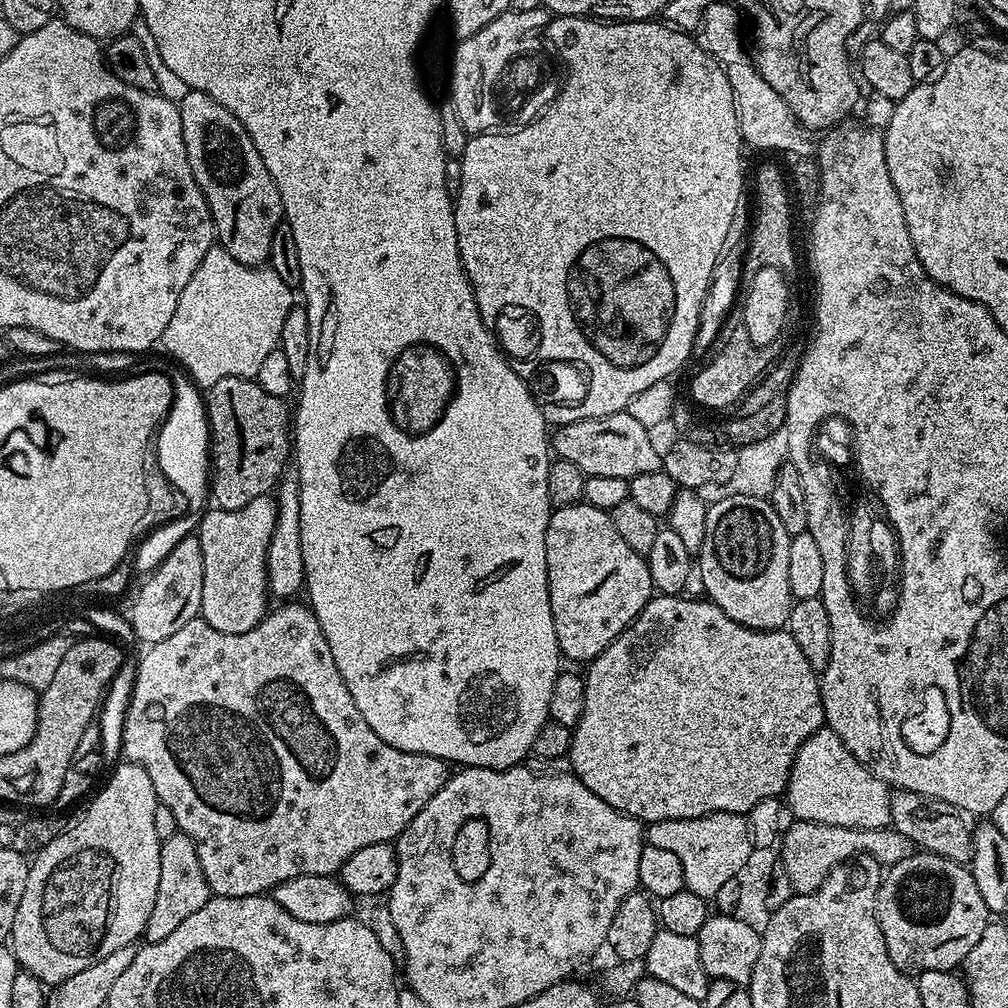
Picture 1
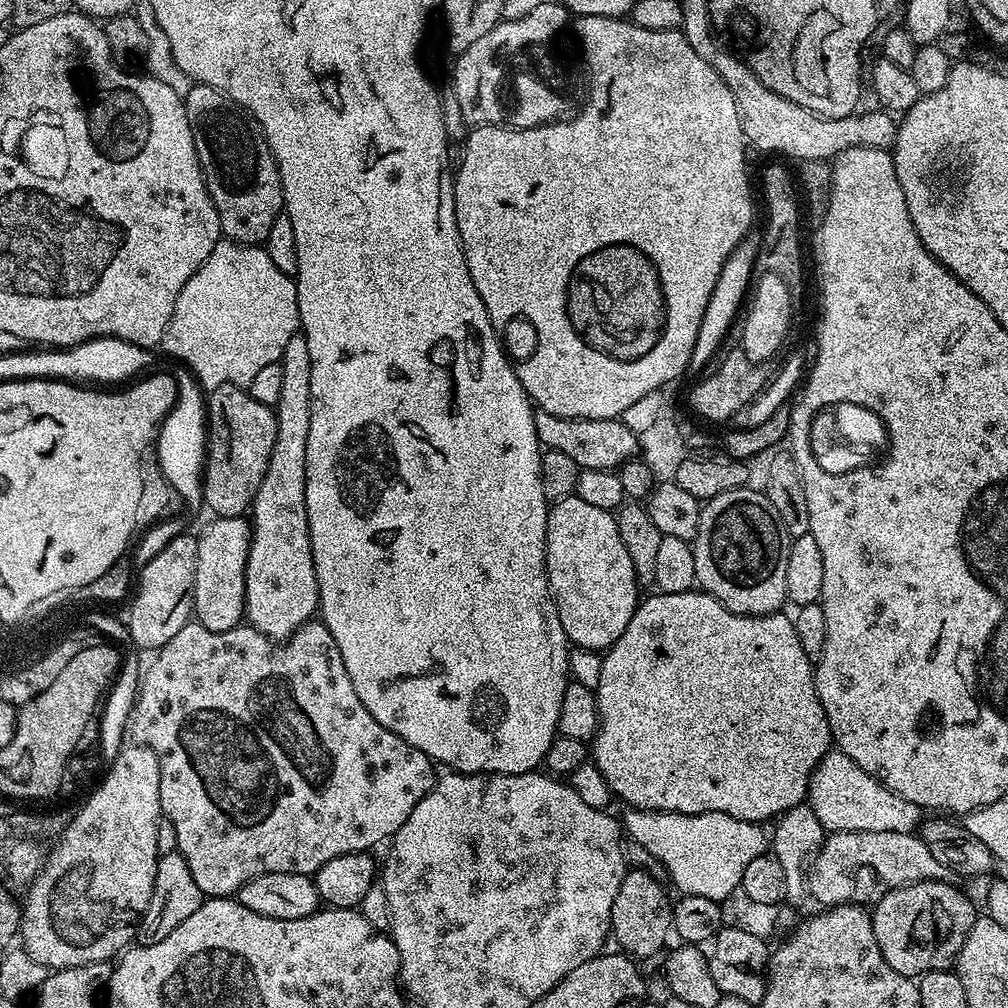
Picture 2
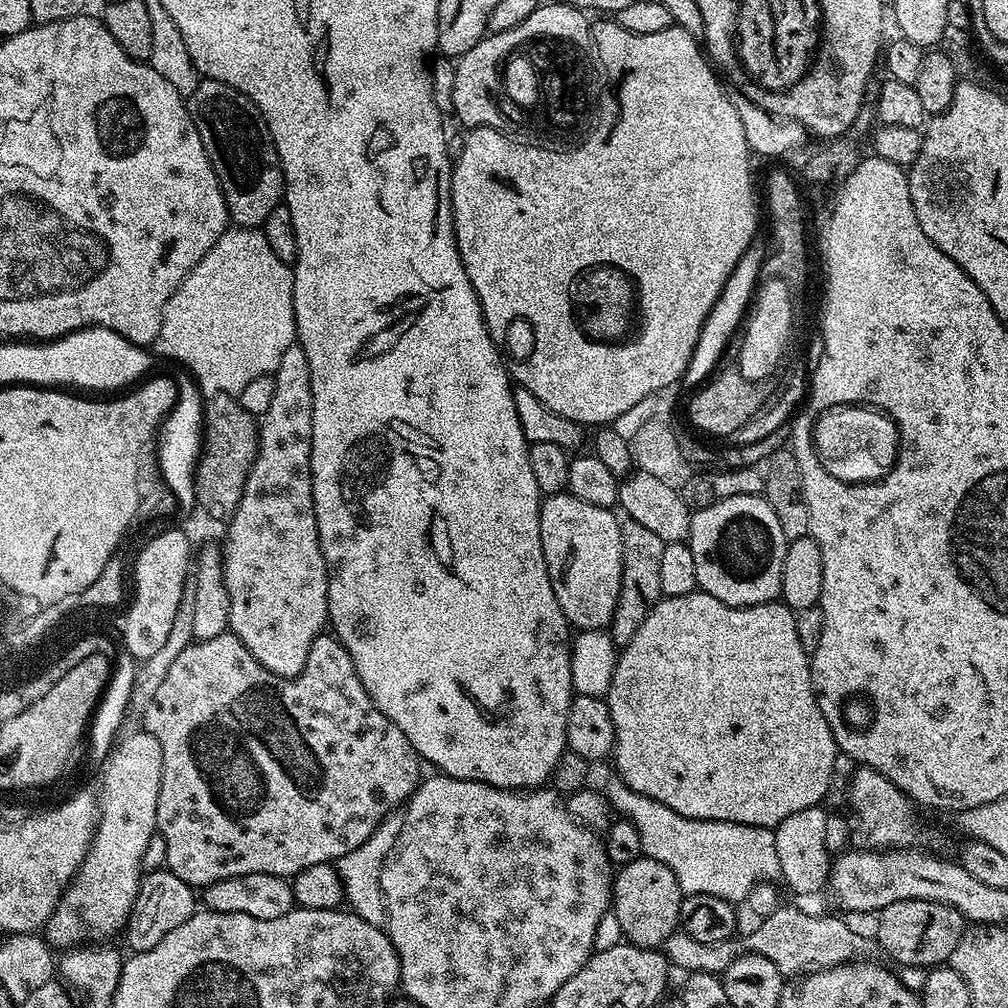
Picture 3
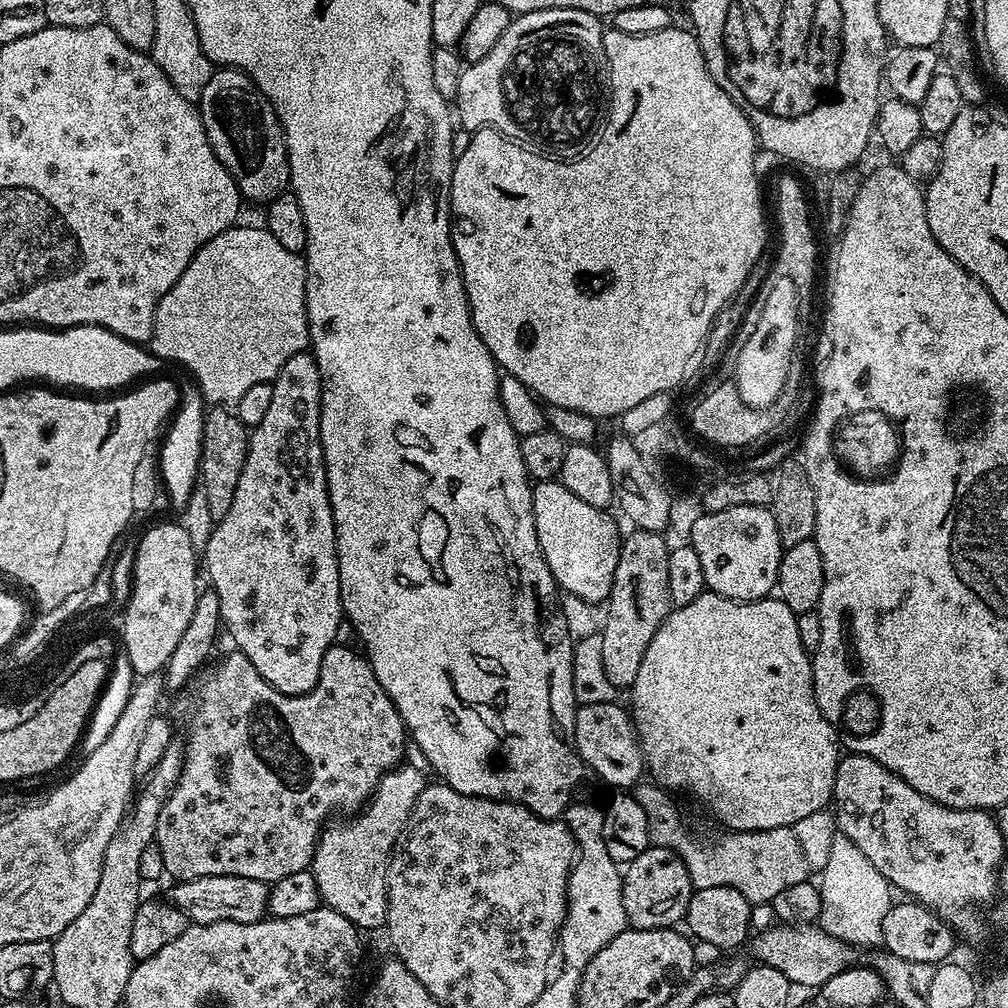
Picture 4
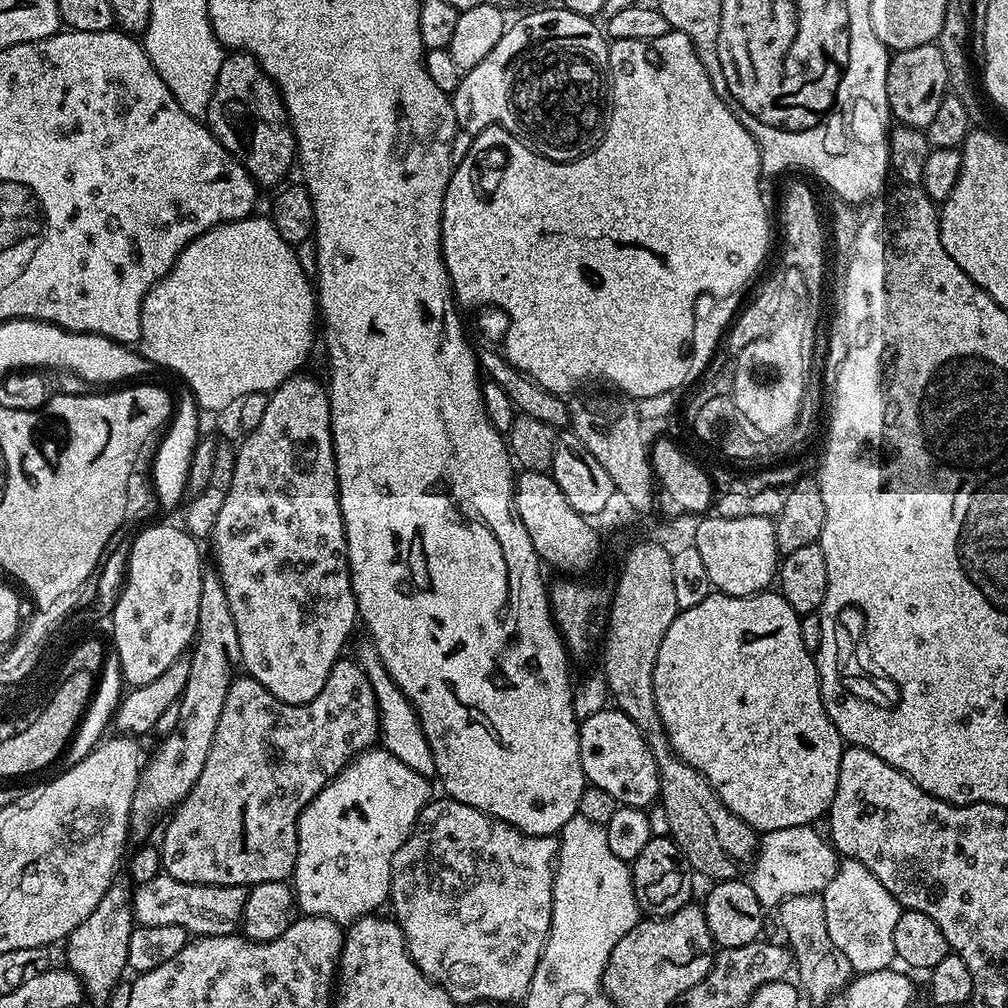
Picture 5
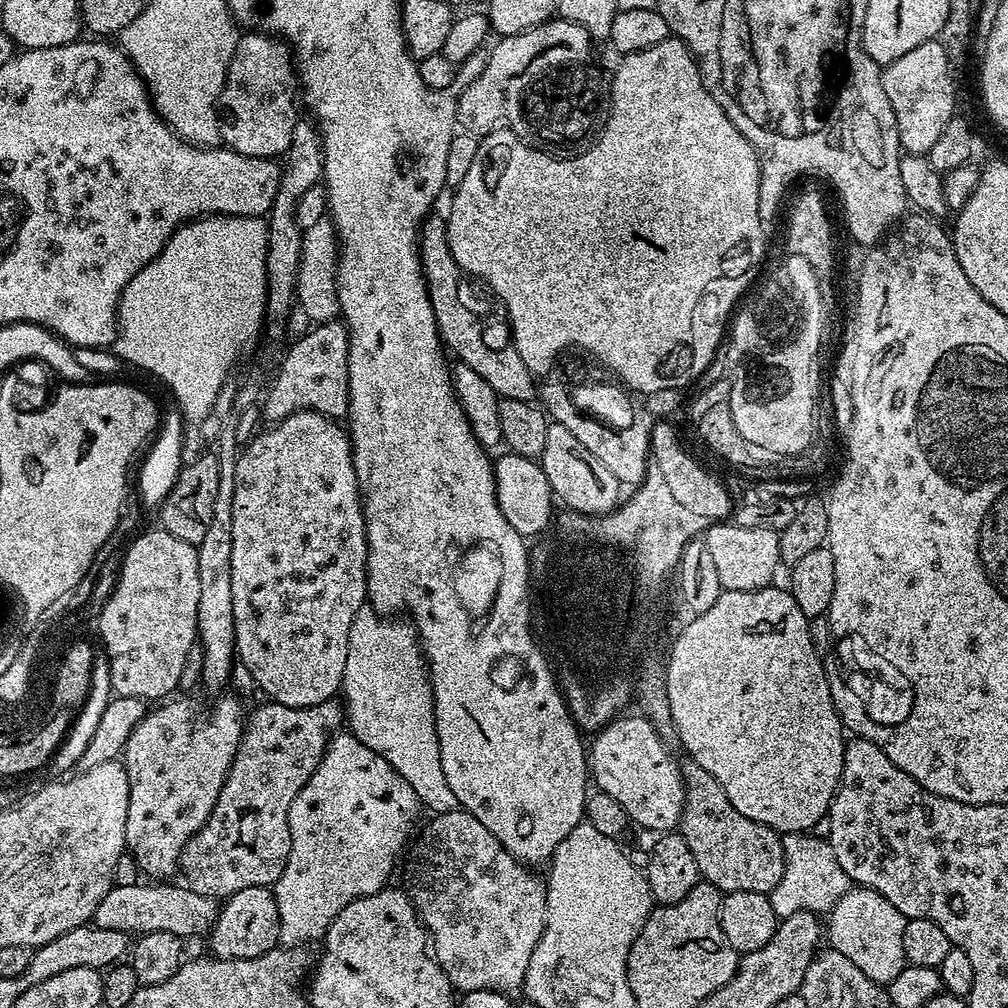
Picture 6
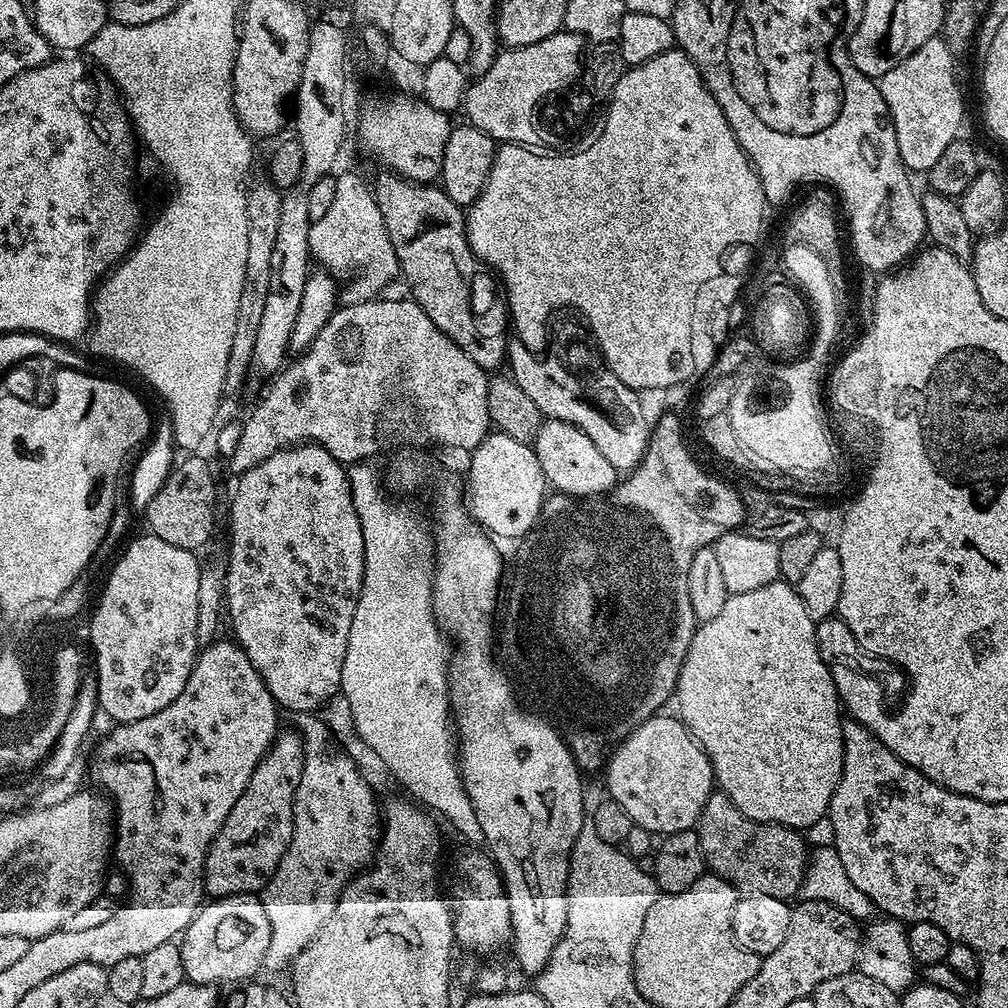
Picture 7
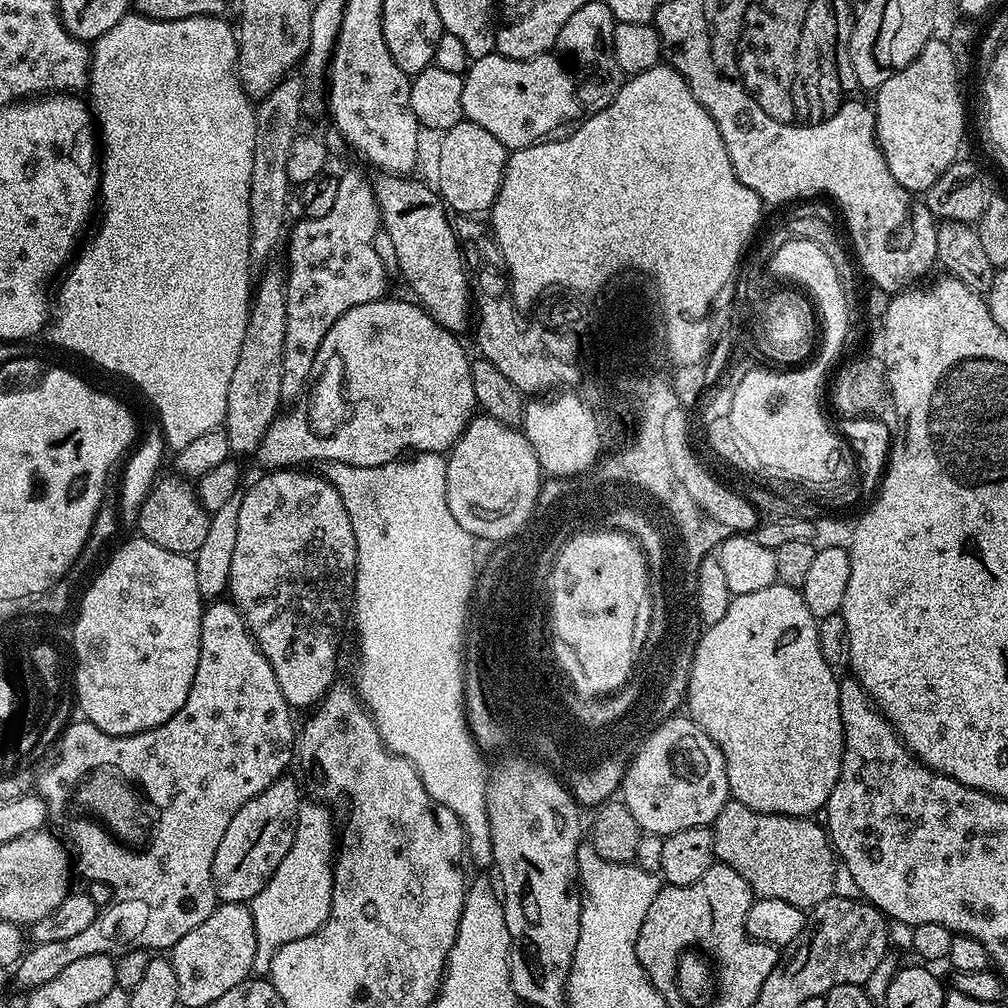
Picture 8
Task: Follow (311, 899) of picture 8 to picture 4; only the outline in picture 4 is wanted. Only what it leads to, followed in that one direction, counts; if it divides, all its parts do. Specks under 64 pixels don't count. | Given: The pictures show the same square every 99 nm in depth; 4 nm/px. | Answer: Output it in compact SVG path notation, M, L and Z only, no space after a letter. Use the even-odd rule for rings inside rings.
M401 766L380 779L376 793L372 799L351 818L344 818L341 824L329 823L321 831L320 839L312 855L310 871L318 886L321 901L333 908L342 918L356 925L361 930L367 928L383 929L388 922L388 859L392 857L394 846L408 824L414 802L418 802L418 794L422 794L426 783L425 773L407 766Z

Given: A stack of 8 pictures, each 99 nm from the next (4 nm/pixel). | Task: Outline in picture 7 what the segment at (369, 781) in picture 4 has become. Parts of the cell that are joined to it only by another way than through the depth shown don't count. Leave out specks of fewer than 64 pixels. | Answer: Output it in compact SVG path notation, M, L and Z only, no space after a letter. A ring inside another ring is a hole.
M281 731L276 741L258 762L242 798L234 802L234 810L222 822L222 830L208 847L204 863L204 890L209 897L256 894L265 888L268 879L278 870L278 862L290 846L290 813L296 787L302 778L304 741L299 731Z

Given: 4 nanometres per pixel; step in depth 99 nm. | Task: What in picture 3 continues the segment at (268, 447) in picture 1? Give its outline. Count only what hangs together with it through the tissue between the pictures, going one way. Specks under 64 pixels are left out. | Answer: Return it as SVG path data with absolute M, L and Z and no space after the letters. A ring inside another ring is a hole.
M226 394L207 397L202 404L202 447L196 462L196 504L227 521L238 510L246 478L260 445L257 417L242 410L239 399Z

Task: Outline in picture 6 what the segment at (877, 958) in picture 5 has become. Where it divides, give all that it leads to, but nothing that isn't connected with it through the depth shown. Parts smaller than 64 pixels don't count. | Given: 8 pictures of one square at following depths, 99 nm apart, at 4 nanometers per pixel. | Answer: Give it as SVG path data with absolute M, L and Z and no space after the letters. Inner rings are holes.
M859 886L850 888L835 904L826 920L826 936L829 945L845 954L850 962L866 977L881 986L892 982L907 967L902 948L908 918L876 891Z

